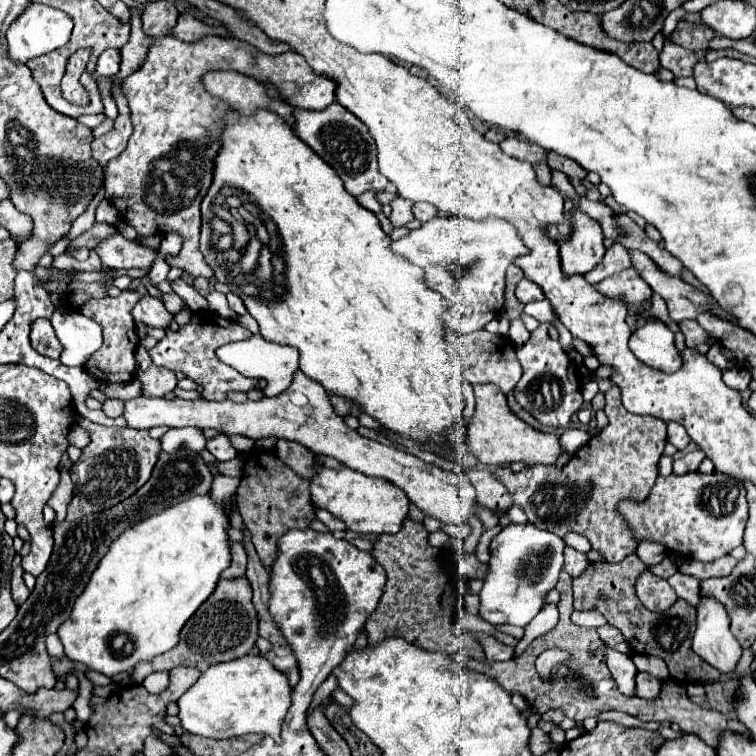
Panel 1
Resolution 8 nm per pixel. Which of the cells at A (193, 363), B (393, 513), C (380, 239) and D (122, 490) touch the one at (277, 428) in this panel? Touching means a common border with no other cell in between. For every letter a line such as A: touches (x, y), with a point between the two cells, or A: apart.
A: touches (214, 400)
B: touches (379, 477)
C: touches (313, 380)
D: touches (137, 429)

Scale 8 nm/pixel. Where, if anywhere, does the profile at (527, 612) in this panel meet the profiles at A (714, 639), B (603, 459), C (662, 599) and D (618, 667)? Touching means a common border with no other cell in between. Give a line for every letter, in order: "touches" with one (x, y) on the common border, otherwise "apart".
A: apart
B: touches (544, 529)
C: apart
D: apart

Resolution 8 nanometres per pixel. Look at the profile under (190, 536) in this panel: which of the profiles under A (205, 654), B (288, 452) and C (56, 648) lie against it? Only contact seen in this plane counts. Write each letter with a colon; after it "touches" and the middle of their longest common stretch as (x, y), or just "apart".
A: touches (181, 629)
B: apart
C: touches (62, 643)

